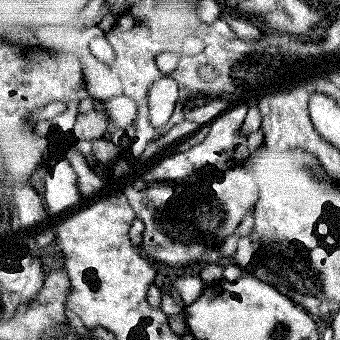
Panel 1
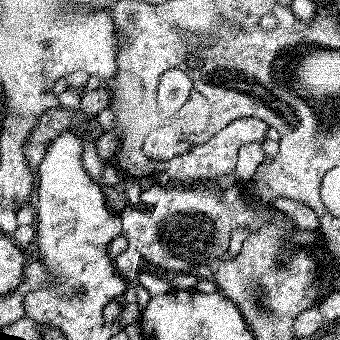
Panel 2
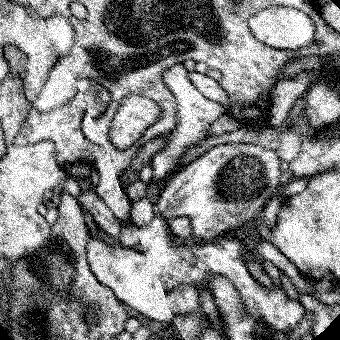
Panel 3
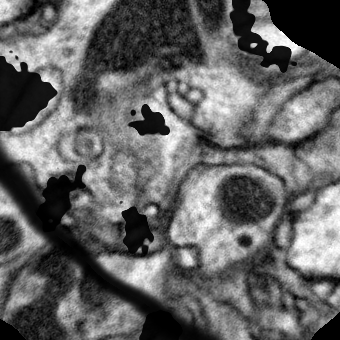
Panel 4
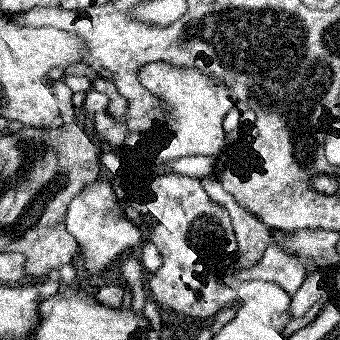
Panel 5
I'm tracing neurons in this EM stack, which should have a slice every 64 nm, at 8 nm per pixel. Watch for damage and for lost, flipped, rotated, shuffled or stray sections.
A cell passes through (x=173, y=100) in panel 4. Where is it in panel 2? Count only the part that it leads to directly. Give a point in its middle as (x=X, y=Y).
(x=251, y=157)

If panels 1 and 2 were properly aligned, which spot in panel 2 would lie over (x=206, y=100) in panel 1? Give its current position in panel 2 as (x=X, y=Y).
(x=228, y=86)

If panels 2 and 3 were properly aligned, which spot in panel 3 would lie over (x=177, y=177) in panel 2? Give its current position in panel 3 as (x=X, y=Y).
(x=185, y=159)

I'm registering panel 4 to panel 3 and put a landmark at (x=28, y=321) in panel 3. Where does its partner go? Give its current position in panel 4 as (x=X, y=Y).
(x=25, y=322)

